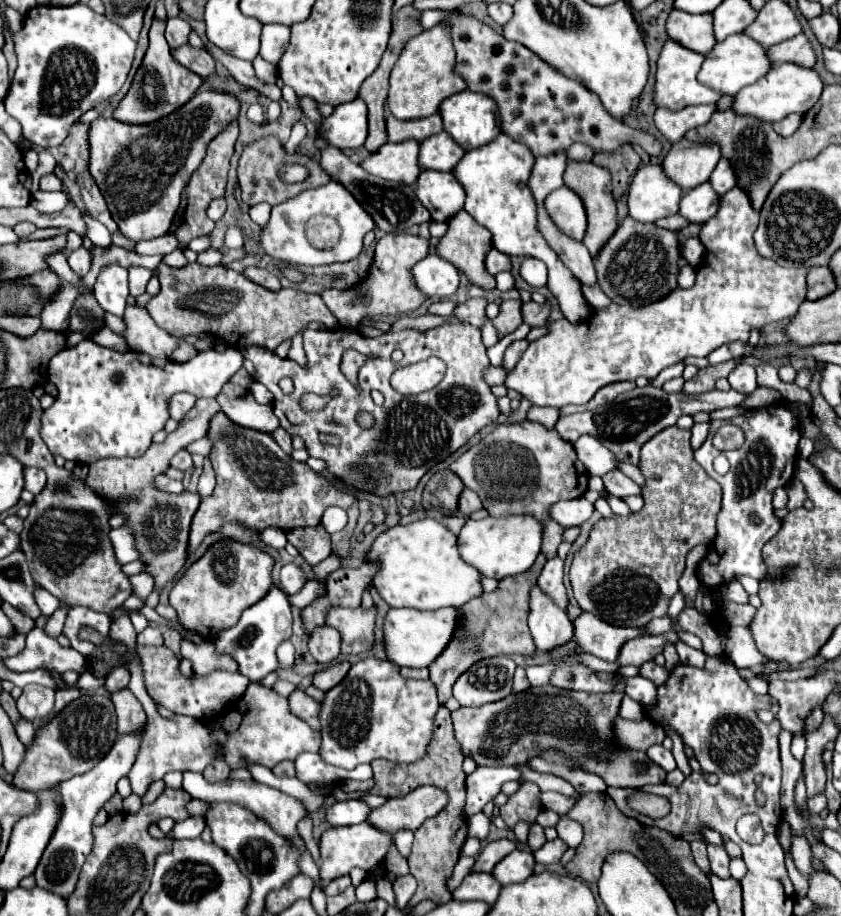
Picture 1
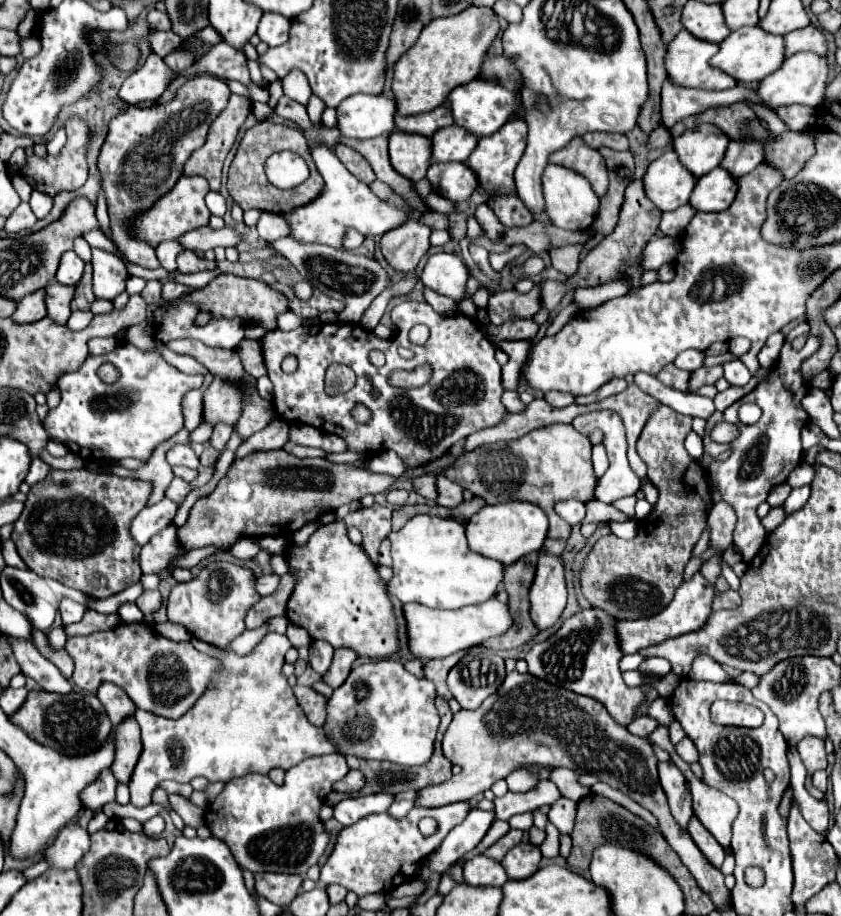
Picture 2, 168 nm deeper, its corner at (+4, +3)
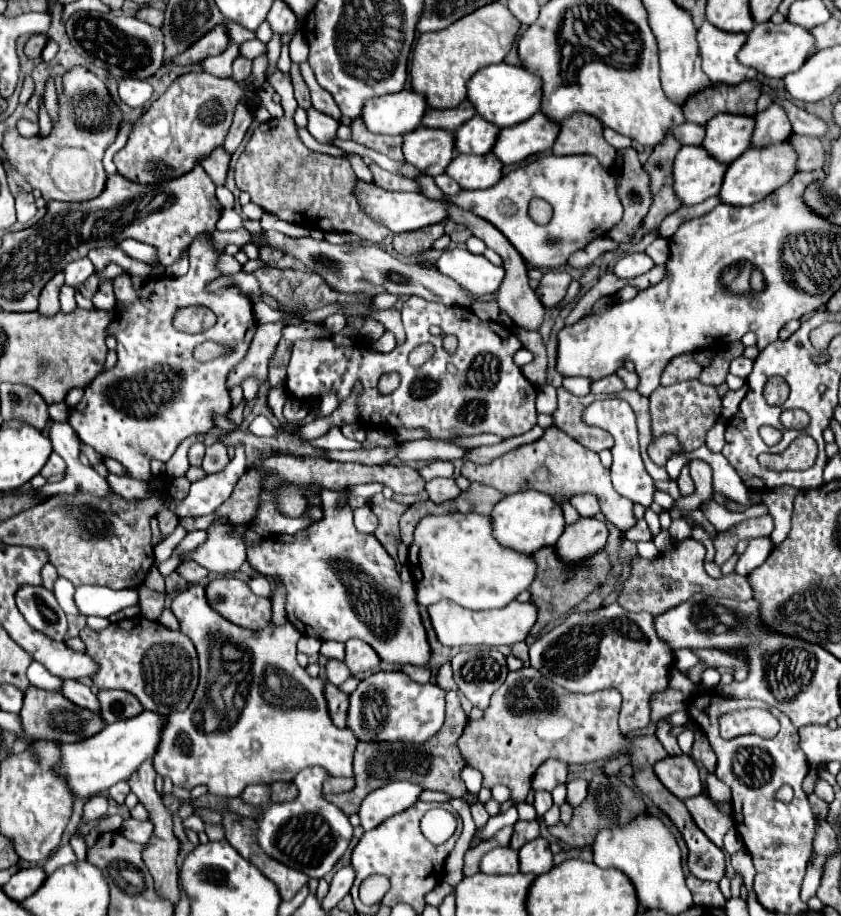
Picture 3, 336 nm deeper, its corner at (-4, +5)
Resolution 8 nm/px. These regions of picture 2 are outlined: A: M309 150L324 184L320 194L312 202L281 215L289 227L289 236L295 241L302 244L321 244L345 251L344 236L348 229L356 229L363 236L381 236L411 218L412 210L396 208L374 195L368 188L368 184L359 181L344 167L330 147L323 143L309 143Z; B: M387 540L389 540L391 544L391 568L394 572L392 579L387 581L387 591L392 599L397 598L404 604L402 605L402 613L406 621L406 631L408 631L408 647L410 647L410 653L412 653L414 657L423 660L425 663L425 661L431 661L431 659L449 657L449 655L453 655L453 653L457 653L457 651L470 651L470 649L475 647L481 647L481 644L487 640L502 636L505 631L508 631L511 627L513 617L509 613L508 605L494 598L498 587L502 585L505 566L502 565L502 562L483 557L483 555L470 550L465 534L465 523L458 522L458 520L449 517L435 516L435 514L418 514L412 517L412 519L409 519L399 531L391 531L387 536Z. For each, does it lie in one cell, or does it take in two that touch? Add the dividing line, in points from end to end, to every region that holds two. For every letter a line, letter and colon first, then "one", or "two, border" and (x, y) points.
A: one
B: two, border (493, 598), (452, 609), (425, 606), (413, 601), (404, 604)

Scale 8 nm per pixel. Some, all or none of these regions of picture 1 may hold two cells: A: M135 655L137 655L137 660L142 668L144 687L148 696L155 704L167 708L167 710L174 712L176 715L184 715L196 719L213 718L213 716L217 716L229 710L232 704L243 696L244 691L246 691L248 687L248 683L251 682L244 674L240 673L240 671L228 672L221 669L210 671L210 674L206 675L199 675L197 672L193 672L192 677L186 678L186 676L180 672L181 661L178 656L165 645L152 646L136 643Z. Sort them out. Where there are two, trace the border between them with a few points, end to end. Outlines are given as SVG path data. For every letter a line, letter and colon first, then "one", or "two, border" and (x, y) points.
A: one

